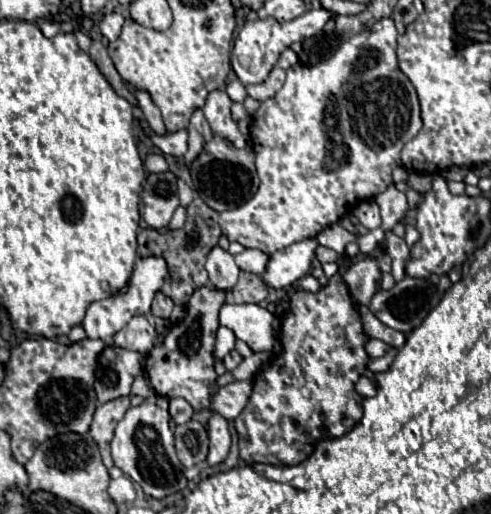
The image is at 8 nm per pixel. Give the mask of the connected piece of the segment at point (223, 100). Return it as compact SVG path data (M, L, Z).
M214 90L208 94L206 106L202 108L202 112L216 136L224 138L234 148L246 148L248 136L242 136L242 132L238 130L238 124L232 120L230 106L232 106L232 100L228 98L228 94L222 90Z

